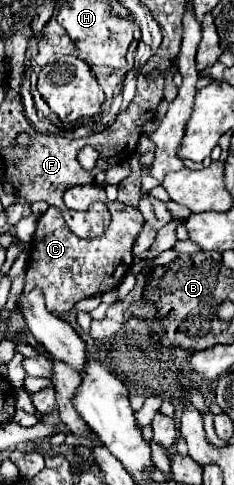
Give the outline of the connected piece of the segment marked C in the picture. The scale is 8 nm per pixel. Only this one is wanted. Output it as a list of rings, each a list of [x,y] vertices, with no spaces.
[[[107,201],[107,207],[111,211],[111,225],[101,237],[95,239],[75,237],[55,207],[49,207],[47,213],[39,217],[27,259],[25,291],[35,287],[43,289],[49,311],[53,313],[71,311],[77,301],[109,291],[109,287],[119,285],[121,279],[127,275],[133,263],[131,247],[145,219],[139,209],[133,209],[119,201]]]

